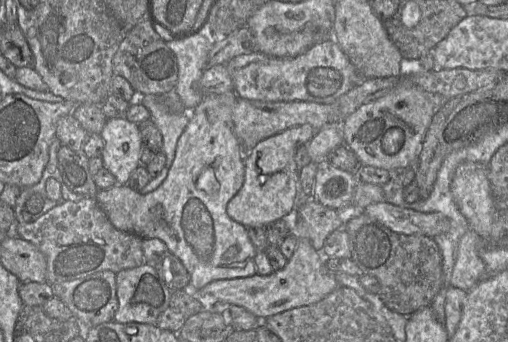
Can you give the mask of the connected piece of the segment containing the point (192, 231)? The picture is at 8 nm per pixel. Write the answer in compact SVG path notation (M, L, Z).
M206 94L190 111L189 122L178 139L175 158L163 183L154 191L140 194L127 185L99 189L95 200L110 222L120 231L133 233L143 239L157 238L176 256L190 275L188 288L200 290L222 279L245 278L256 274L255 255L247 228L227 214L228 202L241 189L245 179L242 145L234 133L232 109L221 103L219 94Z

